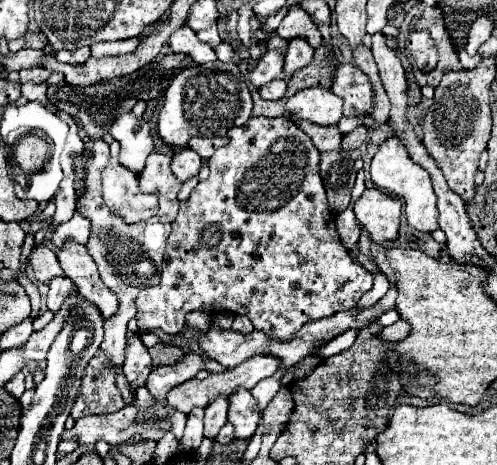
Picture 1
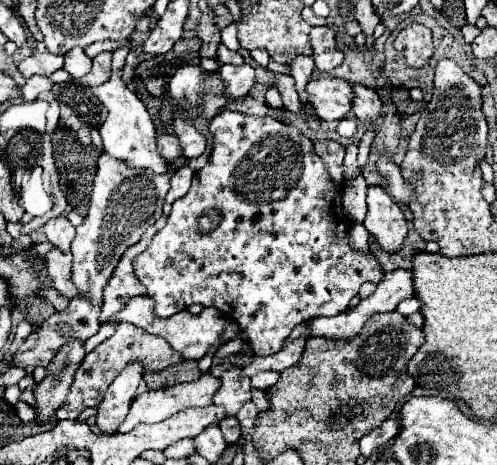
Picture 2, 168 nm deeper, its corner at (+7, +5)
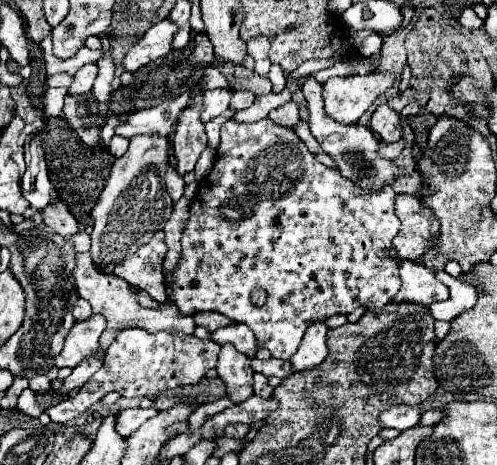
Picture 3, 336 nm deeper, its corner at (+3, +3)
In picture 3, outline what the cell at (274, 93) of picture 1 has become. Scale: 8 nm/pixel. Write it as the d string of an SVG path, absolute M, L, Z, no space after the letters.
M293 101L285 103L283 107L279 107L279 109L271 111L271 113L269 113L269 119L271 119L273 123L281 125L281 127L295 129L297 121L301 121L301 119L299 119L299 109L297 109L297 103L293 103Z

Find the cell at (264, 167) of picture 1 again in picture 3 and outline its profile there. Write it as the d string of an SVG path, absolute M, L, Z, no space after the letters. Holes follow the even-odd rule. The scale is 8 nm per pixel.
M229 119L221 129L221 145L217 149L215 165L213 165L211 173L203 179L203 183L199 187L199 197L193 199L193 203L191 203L189 221L187 221L187 227L181 235L183 259L179 261L179 265L173 273L173 295L175 295L173 303L185 315L193 315L195 311L217 311L217 313L223 313L223 315L239 321L239 323L245 323L257 335L261 347L269 349L273 357L291 359L291 355L297 351L297 347L303 339L305 329L311 323L325 321L327 317L337 315L337 313L347 315L357 307L365 307L367 311L377 311L377 309L383 309L397 295L397 291L401 287L399 263L395 259L385 257L385 251L391 247L391 241L399 231L399 219L397 219L395 209L393 209L395 197L397 197L397 193L391 187L389 189L385 187L385 189L371 193L371 191L357 187L353 181L341 177L341 173L337 169L329 169L329 167L321 165L309 153L309 149L295 135L293 129L279 127L271 119L261 119L257 123L237 123L237 121ZM255 287L261 287L269 293L267 303L263 307L253 307L253 303L249 299L249 295Z

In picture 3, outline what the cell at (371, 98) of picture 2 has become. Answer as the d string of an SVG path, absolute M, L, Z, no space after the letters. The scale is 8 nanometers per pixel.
M379 105L371 117L371 129L381 135L383 143L397 143L403 137L403 125L399 113L389 105Z

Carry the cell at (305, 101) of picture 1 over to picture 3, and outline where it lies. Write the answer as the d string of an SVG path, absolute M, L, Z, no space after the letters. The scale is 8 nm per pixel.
M375 71L369 75L355 75L355 77L331 77L323 85L325 113L337 123L357 123L361 115L377 101L377 97L385 95L389 89L397 85L397 79L399 77L391 71Z

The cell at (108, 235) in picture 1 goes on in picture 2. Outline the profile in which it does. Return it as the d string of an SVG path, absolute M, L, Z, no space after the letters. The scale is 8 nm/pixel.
M163 215L161 219L157 219L147 231L145 235L141 237L139 243L135 243L133 247L129 247L121 259L121 263L115 267L109 283L105 285L105 291L103 291L103 309L101 309L101 317L99 321L101 323L107 323L117 311L121 311L121 307L125 307L125 303L135 297L137 293L145 293L145 287L139 283L139 279L135 277L135 271L133 271L133 259L143 253L153 235L163 229L163 225L167 223L167 217Z

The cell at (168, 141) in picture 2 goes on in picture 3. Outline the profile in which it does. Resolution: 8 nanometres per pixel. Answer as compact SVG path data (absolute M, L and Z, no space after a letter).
M195 87L191 91L185 91L177 99L163 101L151 109L137 109L129 117L123 117L121 123L117 123L115 133L125 139L131 139L133 135L139 135L139 133L151 133L151 131L169 135L173 129L173 121L177 121L179 113L185 109L185 105L191 99L191 93L195 93L195 91L199 91L199 89Z

